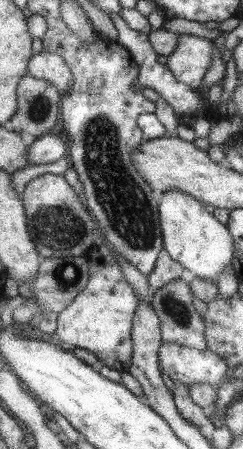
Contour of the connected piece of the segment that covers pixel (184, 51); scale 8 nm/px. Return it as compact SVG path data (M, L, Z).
M190 34L176 35L176 48L167 57L169 72L177 83L196 90L212 64L212 43Z

